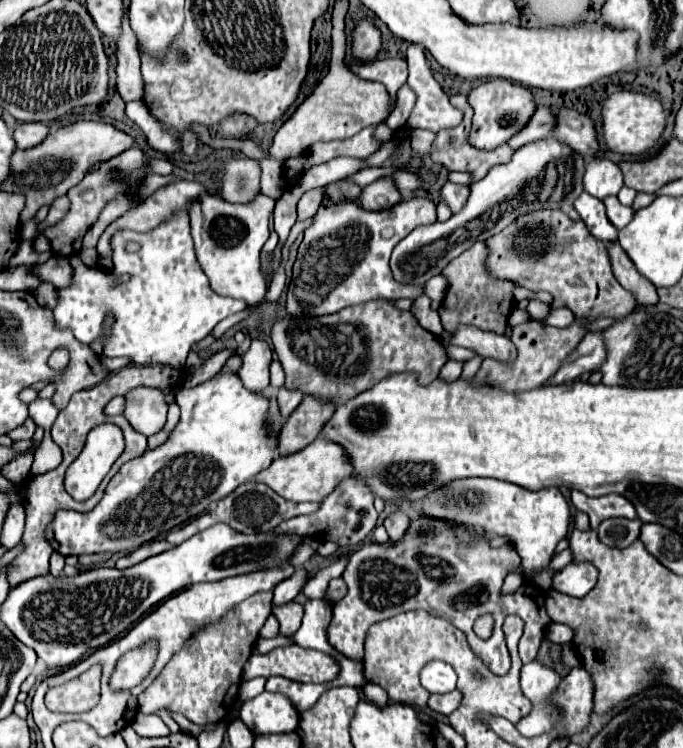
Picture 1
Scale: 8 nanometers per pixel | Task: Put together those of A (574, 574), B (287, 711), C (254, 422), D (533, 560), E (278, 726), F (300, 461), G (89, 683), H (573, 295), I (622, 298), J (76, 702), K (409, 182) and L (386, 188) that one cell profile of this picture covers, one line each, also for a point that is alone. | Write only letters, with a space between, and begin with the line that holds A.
A
B E
C
D
F
G J
H I
K
L

